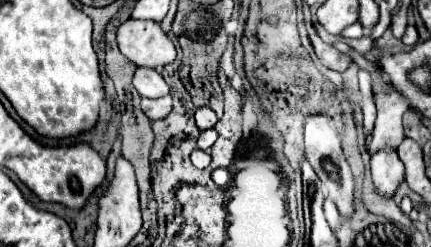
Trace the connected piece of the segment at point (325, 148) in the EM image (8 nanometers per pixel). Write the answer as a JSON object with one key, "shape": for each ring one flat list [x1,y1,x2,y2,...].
{"shape":[[310,116,304,128,304,142,306,142,306,160,312,164,324,188,328,190,328,198,338,206,340,214,344,214,346,218,352,218,356,214,356,200,354,200,356,186,354,186,354,176,350,172,346,156,342,154,338,132,330,126,326,116]]}

